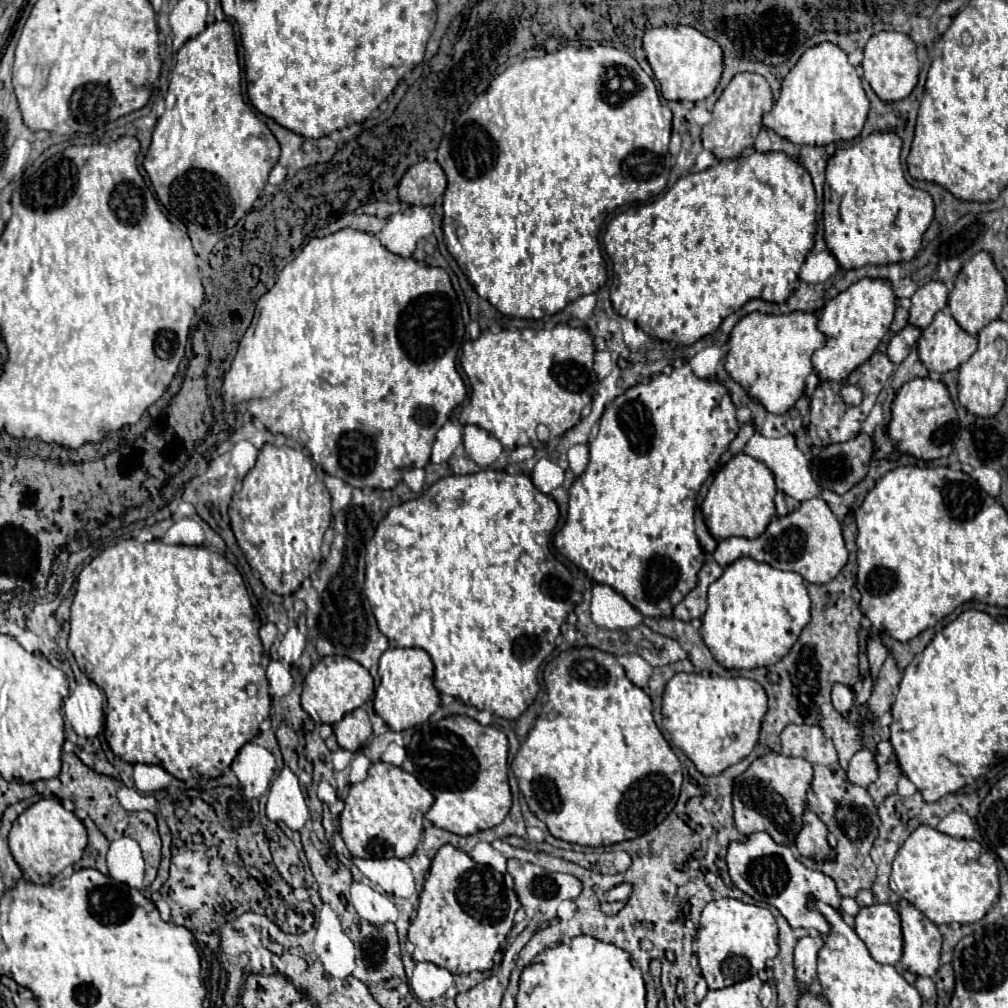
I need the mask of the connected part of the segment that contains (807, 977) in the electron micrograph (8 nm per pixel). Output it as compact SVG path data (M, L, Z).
M805 936L797 942L795 946L795 970L797 970L797 980L801 990L807 990L815 982L815 964L817 964L817 952L823 946L821 938Z

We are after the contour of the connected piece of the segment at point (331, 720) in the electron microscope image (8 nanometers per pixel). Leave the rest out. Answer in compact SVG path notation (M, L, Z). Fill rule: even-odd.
M325 656L313 664L303 682L301 706L317 724L335 724L373 696L373 678L367 668L345 656Z

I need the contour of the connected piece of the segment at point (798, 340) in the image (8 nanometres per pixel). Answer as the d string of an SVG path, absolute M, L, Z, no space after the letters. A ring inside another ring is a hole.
M751 312L735 324L729 336L725 370L769 412L783 414L803 396L805 378L813 372L811 356L815 350L823 348L823 344L825 336L817 328L815 312L791 312L783 316Z

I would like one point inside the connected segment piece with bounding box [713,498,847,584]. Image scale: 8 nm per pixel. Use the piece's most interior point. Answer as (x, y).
(808, 541)

